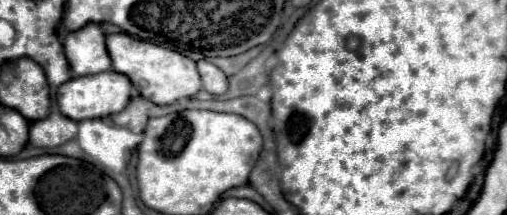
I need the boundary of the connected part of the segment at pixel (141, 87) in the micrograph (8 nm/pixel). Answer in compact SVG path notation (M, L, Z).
M125 33L107 35L107 53L111 57L113 69L121 75L127 75L133 87L155 105L171 105L179 99L193 97L201 89L201 79L195 67L195 61L185 55L159 47L155 43L145 43L139 39L131 39Z

